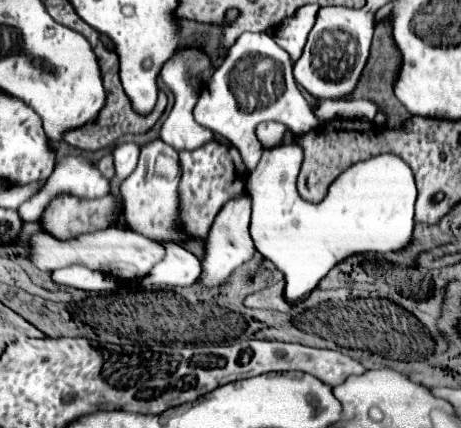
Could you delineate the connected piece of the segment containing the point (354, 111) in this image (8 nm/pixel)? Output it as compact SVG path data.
M319 100L315 114L325 120L363 118L371 122L377 114L377 104L371 100Z

